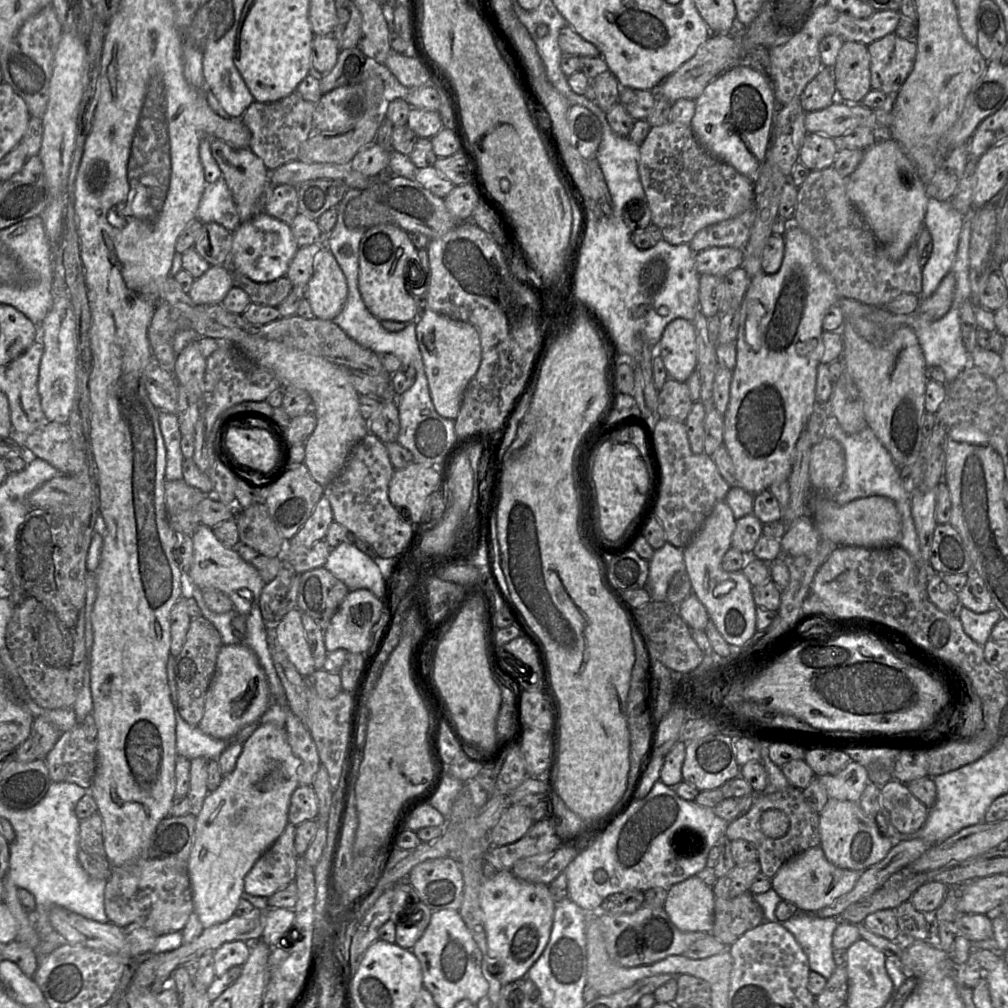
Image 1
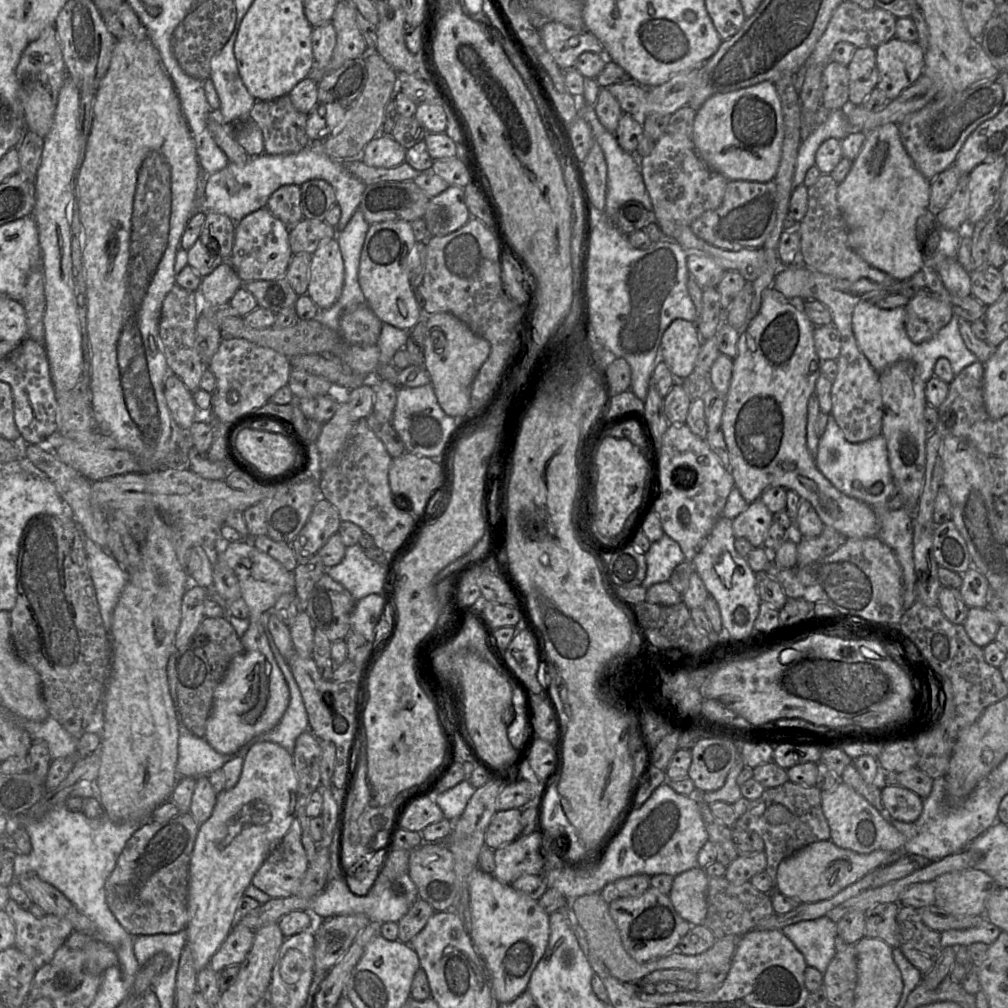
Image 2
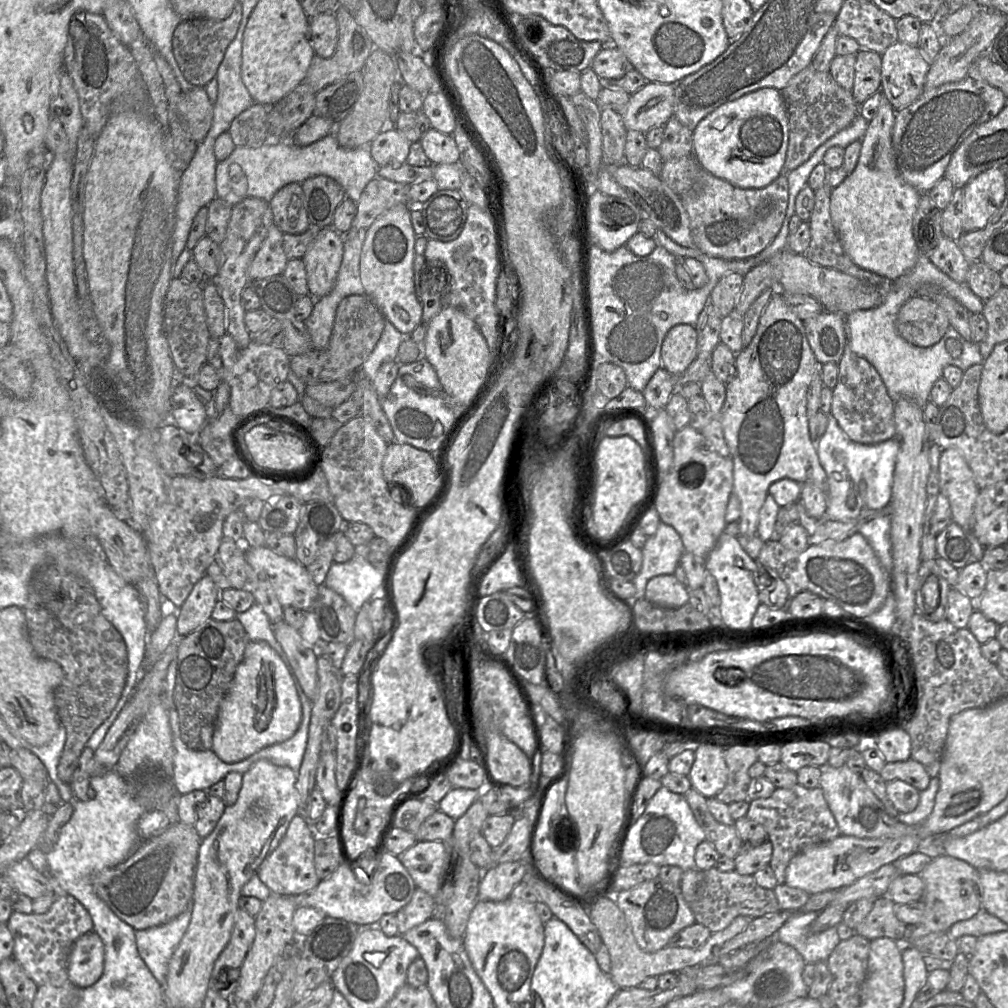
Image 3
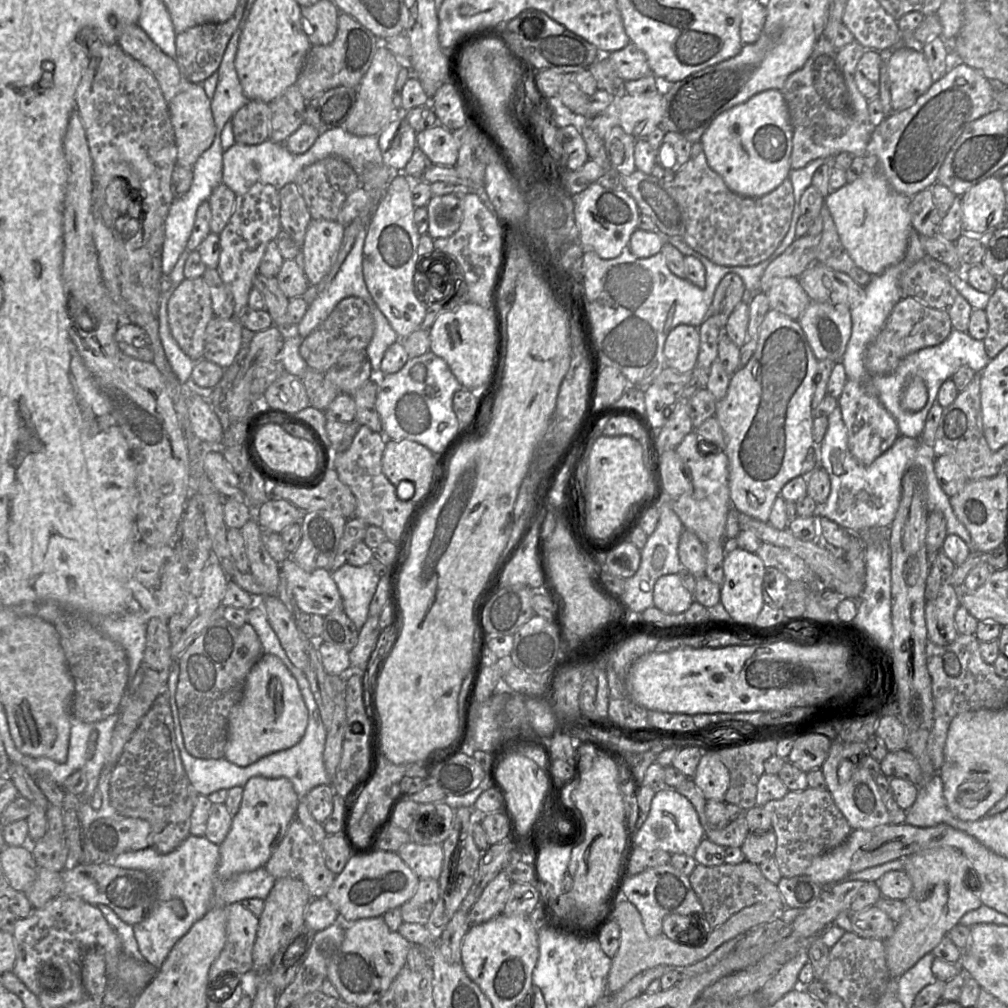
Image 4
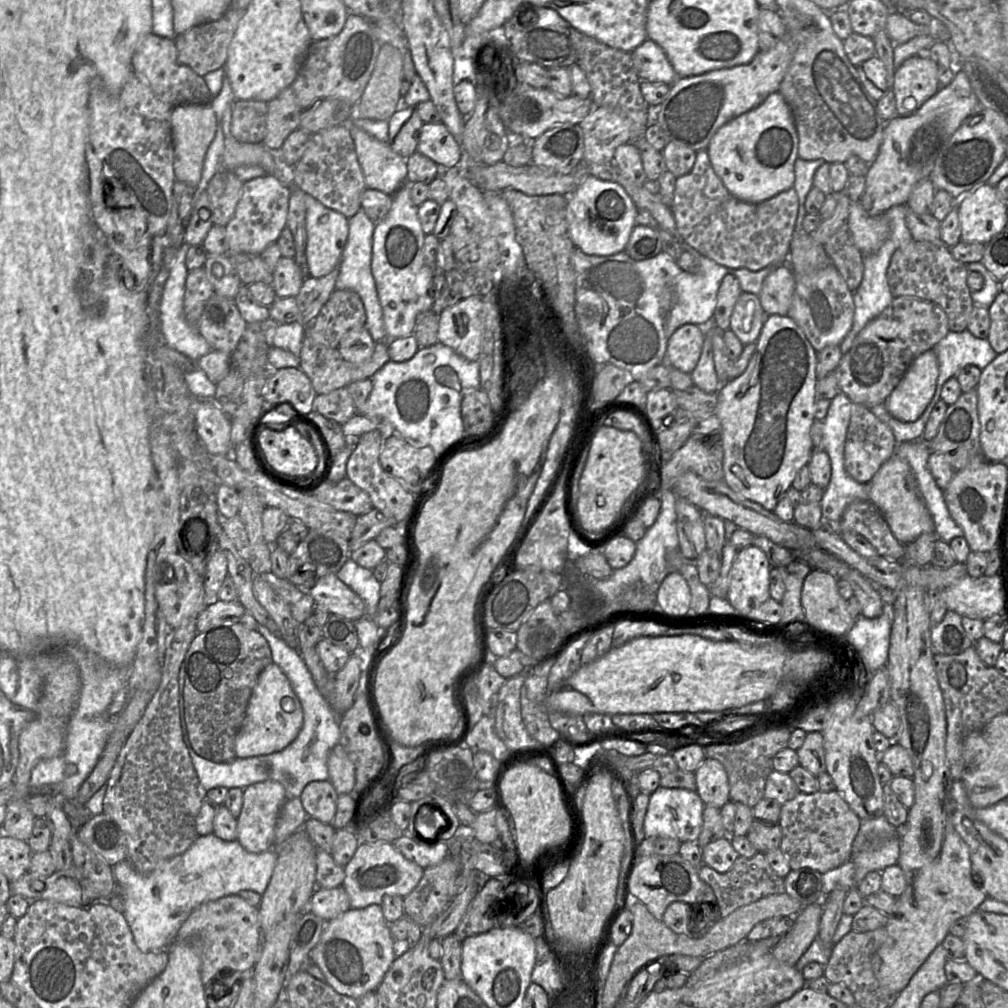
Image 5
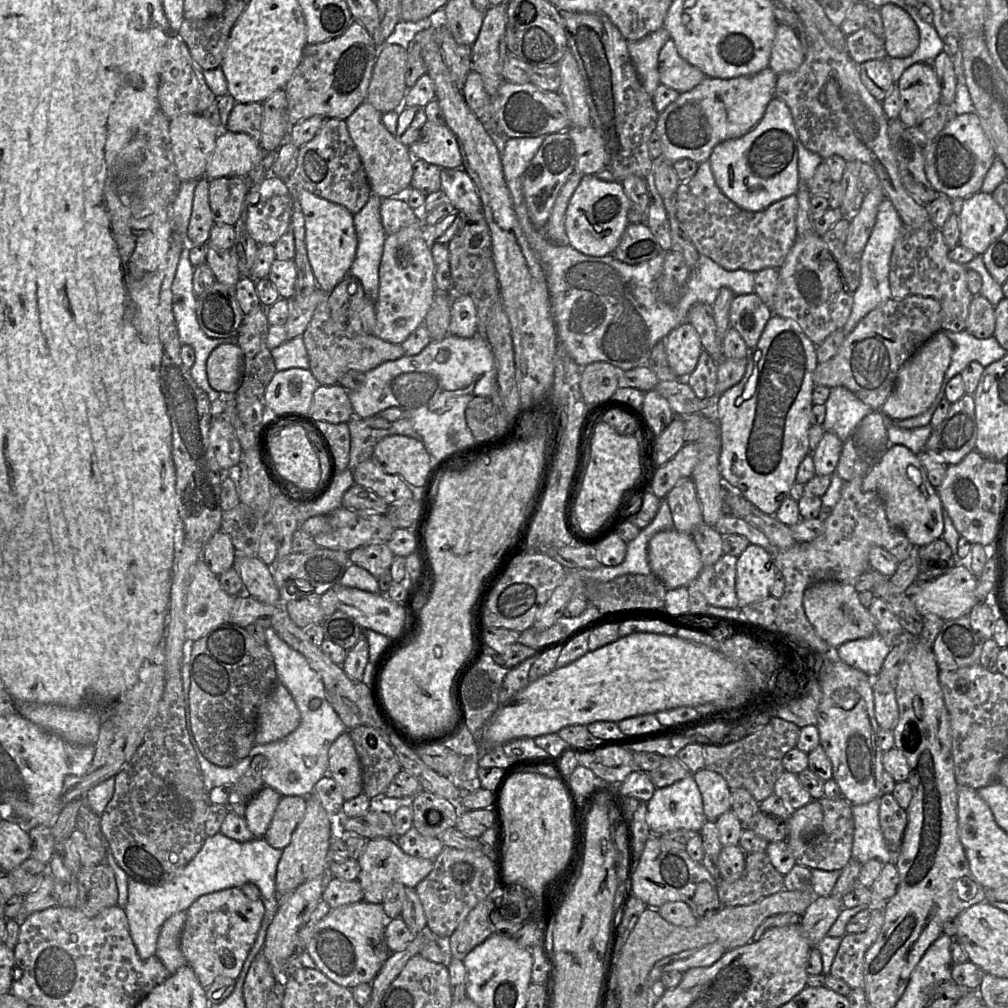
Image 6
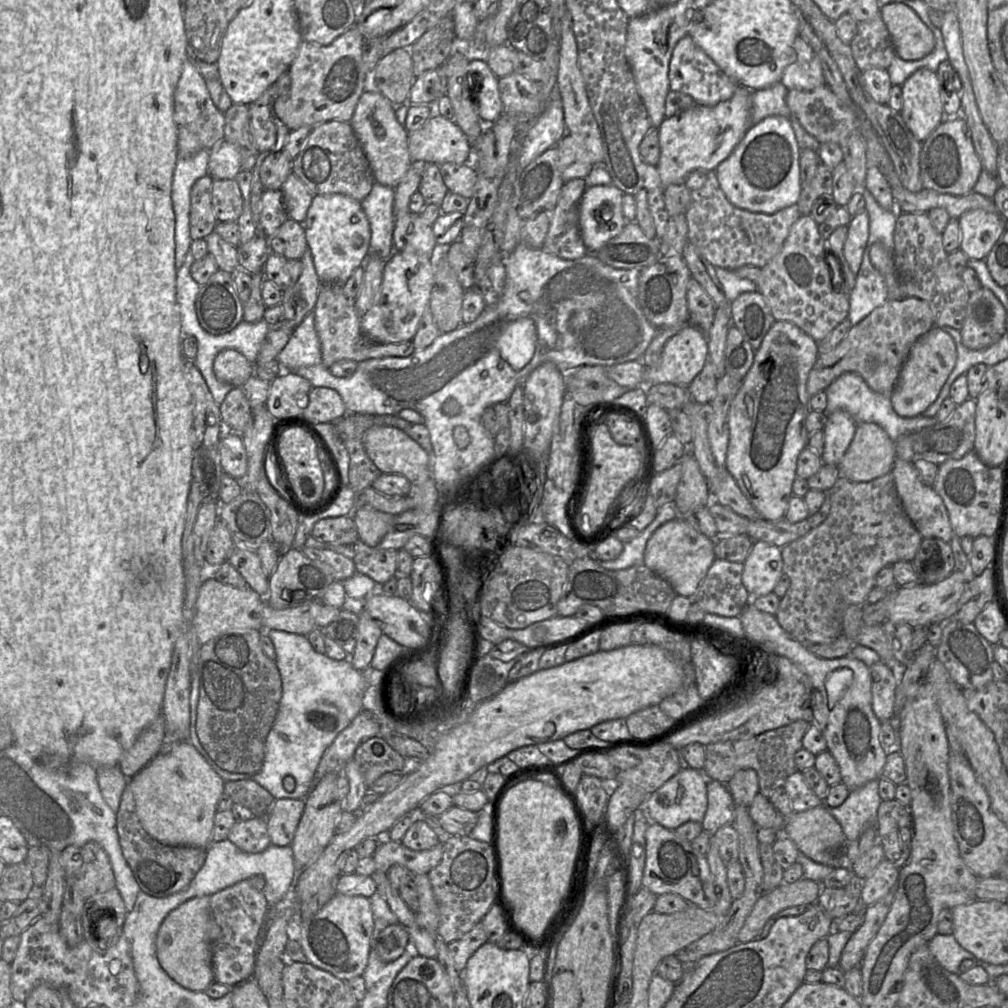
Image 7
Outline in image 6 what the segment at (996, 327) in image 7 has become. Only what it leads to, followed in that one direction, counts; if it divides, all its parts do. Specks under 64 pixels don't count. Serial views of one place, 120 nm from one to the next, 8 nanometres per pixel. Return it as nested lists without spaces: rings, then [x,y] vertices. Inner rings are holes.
[[[982,295],[973,296],[965,330],[977,339],[986,339],[993,336],[995,321],[995,307]]]

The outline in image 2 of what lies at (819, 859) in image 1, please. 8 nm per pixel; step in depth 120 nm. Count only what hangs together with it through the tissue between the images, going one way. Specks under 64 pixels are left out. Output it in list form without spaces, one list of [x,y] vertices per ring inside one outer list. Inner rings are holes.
[[[830,839],[816,841],[804,846],[780,862],[776,875],[776,890],[797,899],[800,903],[825,900],[860,880],[870,871],[888,864],[898,857],[897,852],[875,850],[861,854],[840,848]]]

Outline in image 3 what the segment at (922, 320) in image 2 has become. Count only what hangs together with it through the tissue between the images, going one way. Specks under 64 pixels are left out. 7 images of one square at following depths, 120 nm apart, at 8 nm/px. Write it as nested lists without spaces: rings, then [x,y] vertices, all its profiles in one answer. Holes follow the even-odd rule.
[[[913,295],[900,308],[895,321],[898,334],[918,347],[935,345],[950,326],[946,312],[933,300]]]

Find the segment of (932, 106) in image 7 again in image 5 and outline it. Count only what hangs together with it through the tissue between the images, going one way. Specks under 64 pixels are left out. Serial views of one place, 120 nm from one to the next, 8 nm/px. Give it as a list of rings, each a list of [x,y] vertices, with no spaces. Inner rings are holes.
[[[926,54],[909,57],[895,70],[892,89],[898,116],[912,115],[940,88],[935,63]]]

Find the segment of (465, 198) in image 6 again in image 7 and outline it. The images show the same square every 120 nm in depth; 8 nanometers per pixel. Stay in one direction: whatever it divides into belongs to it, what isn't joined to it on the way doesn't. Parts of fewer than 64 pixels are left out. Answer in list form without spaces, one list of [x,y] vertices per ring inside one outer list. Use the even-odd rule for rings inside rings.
[[[447,162],[439,165],[439,170],[448,191],[467,199],[472,197],[476,183],[476,170],[471,162],[464,164]]]

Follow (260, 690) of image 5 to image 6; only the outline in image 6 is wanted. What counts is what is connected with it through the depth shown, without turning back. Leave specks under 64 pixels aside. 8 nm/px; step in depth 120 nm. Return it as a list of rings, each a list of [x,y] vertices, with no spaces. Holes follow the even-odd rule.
[[[281,683],[262,702],[257,716],[255,745],[264,745],[284,739],[300,724],[296,703]]]

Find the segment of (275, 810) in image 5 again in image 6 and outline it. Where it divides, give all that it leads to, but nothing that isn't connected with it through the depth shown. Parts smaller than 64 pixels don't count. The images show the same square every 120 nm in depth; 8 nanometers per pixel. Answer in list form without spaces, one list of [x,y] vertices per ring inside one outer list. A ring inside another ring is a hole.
[[[264,787],[247,801],[244,819],[255,838],[264,838],[282,796]]]

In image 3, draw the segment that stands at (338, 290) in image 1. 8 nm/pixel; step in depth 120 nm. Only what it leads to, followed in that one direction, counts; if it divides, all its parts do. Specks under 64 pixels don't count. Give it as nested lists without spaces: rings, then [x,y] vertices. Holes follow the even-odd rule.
[[[323,227],[303,256],[309,294],[320,298],[335,286],[343,257],[343,235]]]

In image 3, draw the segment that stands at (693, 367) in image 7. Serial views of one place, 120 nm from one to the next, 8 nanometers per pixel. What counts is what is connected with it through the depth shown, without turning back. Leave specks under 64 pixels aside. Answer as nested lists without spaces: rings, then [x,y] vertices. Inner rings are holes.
[[[678,324],[665,335],[661,347],[661,367],[671,375],[682,374],[698,355],[695,326]]]

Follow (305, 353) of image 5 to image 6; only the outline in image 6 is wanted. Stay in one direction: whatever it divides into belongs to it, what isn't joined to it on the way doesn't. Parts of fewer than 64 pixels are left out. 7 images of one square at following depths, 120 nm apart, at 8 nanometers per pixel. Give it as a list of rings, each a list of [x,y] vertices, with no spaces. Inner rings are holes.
[[[327,296],[315,309],[302,337],[309,357],[309,370],[320,385],[338,384],[339,379],[348,371],[367,373],[386,361],[394,361],[405,355],[400,344],[392,344],[373,334],[355,334],[348,324],[334,321]]]

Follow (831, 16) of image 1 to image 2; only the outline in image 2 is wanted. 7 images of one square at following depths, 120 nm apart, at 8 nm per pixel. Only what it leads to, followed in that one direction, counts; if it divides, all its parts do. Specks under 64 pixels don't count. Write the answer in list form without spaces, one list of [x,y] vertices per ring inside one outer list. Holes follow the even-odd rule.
[[[843,1],[834,11],[825,32],[817,42],[802,70],[795,75],[795,78],[800,78],[803,72],[813,65],[826,66],[831,61],[832,52],[839,42],[851,43],[856,48],[877,48],[895,37],[896,20],[896,17],[885,10],[876,7],[871,10],[865,10],[855,3]]]

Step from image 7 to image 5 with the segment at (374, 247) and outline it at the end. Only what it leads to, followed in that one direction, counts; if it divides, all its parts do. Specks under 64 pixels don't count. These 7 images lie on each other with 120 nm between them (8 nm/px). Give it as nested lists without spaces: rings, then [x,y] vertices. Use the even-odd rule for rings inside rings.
[[[360,209],[355,215],[348,219],[348,237],[344,246],[342,257],[339,263],[339,274],[335,283],[336,290],[352,290],[356,292],[366,311],[365,327],[375,342],[387,341],[382,306],[379,301],[375,280],[371,271],[373,232],[375,222]]]

